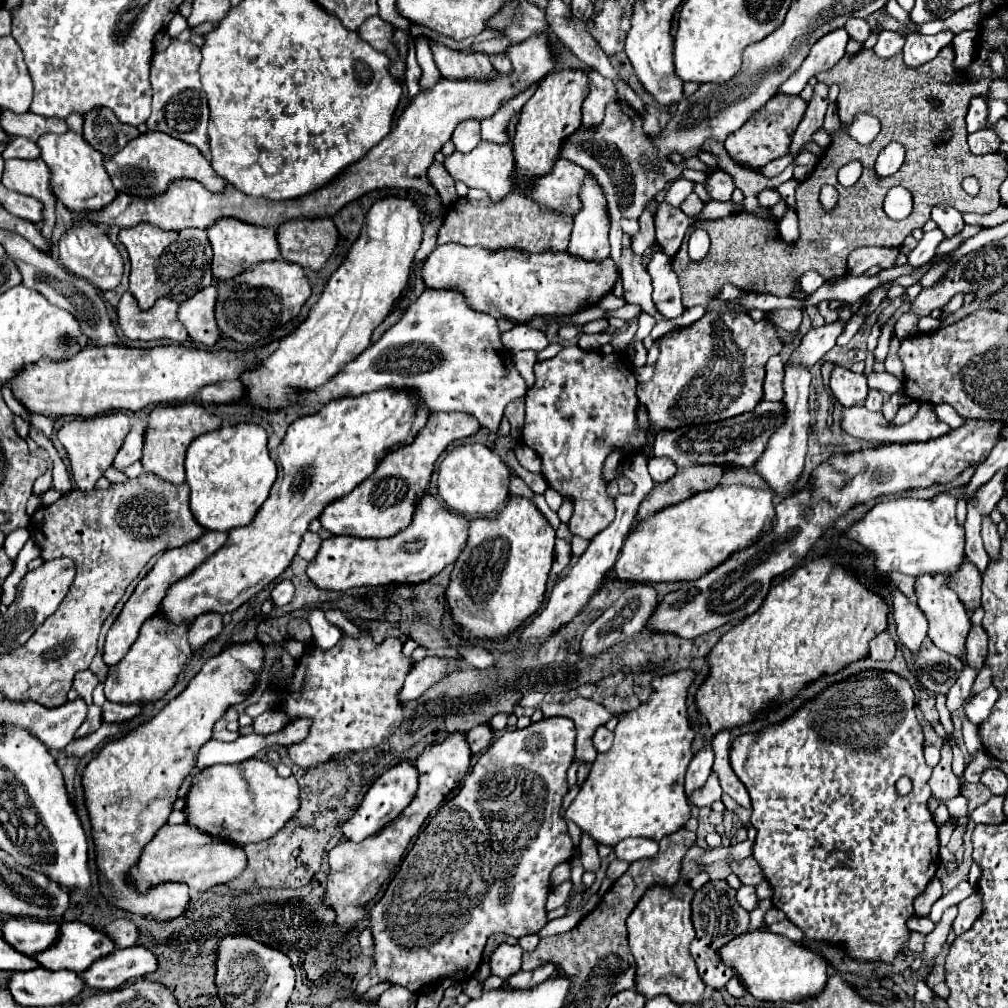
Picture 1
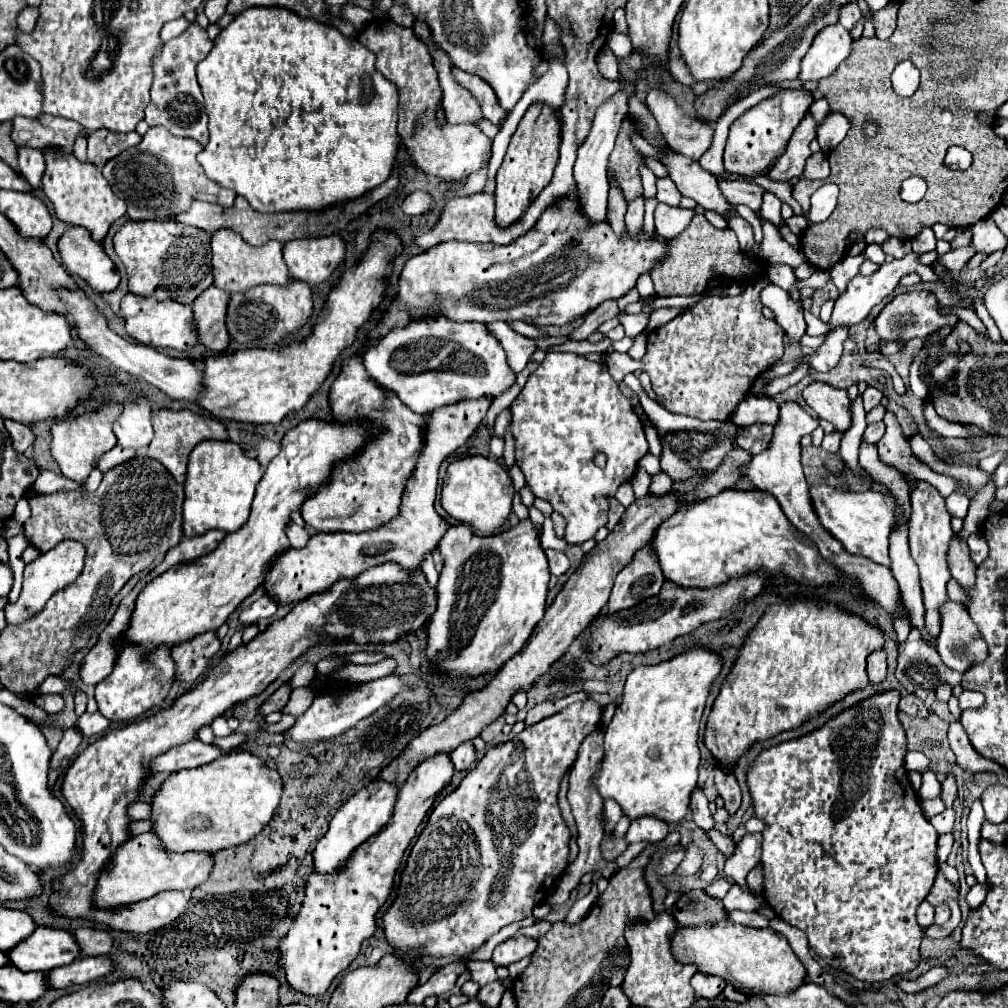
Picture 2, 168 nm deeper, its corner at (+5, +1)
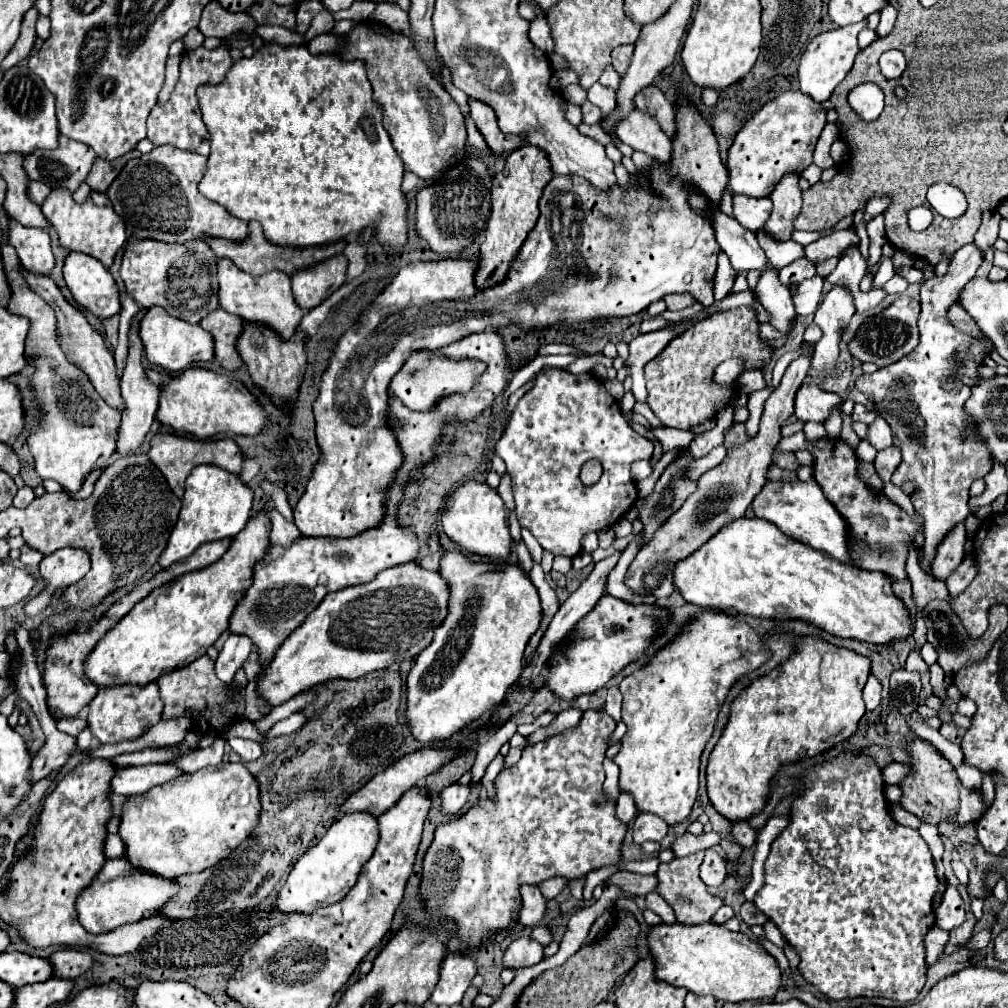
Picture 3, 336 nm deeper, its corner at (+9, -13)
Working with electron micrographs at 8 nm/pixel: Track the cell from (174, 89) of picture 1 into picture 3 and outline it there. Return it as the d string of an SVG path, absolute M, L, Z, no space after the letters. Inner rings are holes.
M229 48L187 50L181 60L181 78L177 82L175 92L171 94L171 100L165 106L155 106L147 118L147 138L155 146L173 144L181 150L209 156L209 132L201 120L201 112L197 104L197 88L203 84L219 84L225 78L225 74L231 70L231 66L233 66L233 58L229 56Z

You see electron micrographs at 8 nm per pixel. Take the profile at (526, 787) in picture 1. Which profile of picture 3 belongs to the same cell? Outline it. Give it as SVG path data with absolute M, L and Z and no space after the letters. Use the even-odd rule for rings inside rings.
M597 710L583 712L579 726L547 738L545 742L527 746L515 768L501 770L495 780L497 802L479 800L465 816L435 830L435 840L423 860L419 894L431 916L455 920L463 948L477 946L485 938L497 936L499 928L515 924L521 908L521 884L529 882L537 886L543 880L557 876L575 880L591 870L617 864L621 860L621 844L627 824L615 814L617 802L607 798L603 792L603 760L613 730L615 720L609 714Z

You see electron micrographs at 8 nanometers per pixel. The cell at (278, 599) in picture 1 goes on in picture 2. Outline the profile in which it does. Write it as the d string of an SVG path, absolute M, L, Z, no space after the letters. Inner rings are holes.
M265 594L265 596L261 596L257 602L253 602L247 610L243 610L241 616L239 616L239 620L241 620L243 626L253 624L253 622L259 622L261 618L273 616L273 614L277 612L277 606L279 606L277 600L275 600L271 594Z

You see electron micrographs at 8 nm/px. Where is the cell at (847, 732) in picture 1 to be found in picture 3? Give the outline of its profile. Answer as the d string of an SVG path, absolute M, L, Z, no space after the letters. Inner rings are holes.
M857 750L845 752L843 756L835 760L827 760L823 764L817 764L813 770L807 772L805 780L799 784L799 792L795 798L795 804L791 808L791 818L789 826L773 840L771 844L771 854L765 860L765 884L761 890L755 894L753 904L769 916L769 920L781 930L783 938L789 942L789 946L799 954L801 962L797 966L799 974L803 976L805 982L813 984L819 988L821 994L825 994L831 1000L843 1000L843 998L891 998L897 1002L909 1002L915 1000L917 994L923 990L925 980L927 980L927 962L925 962L925 934L931 930L935 924L935 912L933 912L933 896L937 892L937 876L935 876L935 866L933 866L933 856L919 836L917 830L899 826L893 822L887 810L887 802L883 796L883 778L879 766L871 760L861 756Z

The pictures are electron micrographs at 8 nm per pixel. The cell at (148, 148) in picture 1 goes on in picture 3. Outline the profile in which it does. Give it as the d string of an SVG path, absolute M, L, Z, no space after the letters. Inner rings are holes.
M155 146L149 154L129 160L121 176L109 186L107 198L115 212L123 218L127 232L137 238L153 238L169 244L185 244L203 236L241 242L249 236L247 222L229 216L219 204L213 204L199 192L199 182L205 174L207 158L195 152L185 152L175 146Z

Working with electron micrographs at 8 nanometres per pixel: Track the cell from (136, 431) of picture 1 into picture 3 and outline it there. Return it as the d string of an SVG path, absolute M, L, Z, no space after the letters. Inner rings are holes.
M141 308L137 312L137 316L131 322L131 330L129 330L129 354L125 358L125 368L121 374L121 396L125 402L125 412L121 418L121 430L119 430L119 440L117 440L117 456L129 456L133 452L139 452L145 436L155 420L155 412L157 412L157 398L159 398L159 388L147 378L145 368L141 364L143 358L143 344L141 344L141 336L139 336L139 322L145 316L145 308Z

